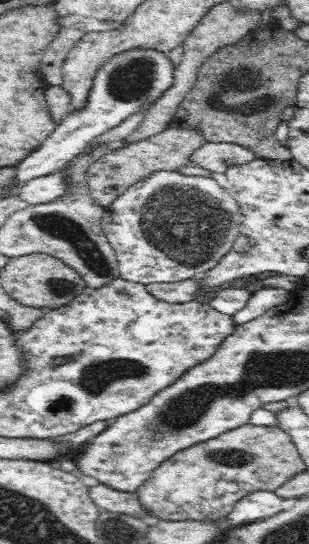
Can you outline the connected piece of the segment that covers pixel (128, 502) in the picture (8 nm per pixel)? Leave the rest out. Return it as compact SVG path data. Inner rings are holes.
M94 484L88 490L88 497L100 509L120 514L130 514L145 521L151 520L148 513L141 512L140 501L137 500L135 492L125 493L124 491L113 490L105 484Z

